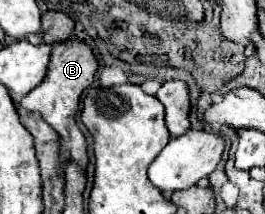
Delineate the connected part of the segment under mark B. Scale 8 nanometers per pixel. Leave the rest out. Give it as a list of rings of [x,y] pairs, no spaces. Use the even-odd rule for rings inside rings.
[[[72,36],[72,38],[52,46],[52,60],[50,60],[50,68],[48,68],[44,82],[20,100],[20,104],[26,110],[40,112],[42,118],[60,134],[60,156],[64,160],[64,164],[68,160],[74,160],[82,168],[86,168],[86,164],[88,164],[86,138],[84,138],[82,130],[76,126],[76,114],[80,110],[80,96],[94,82],[96,70],[98,70],[98,60],[96,60],[92,48],[84,40],[78,40]]]

